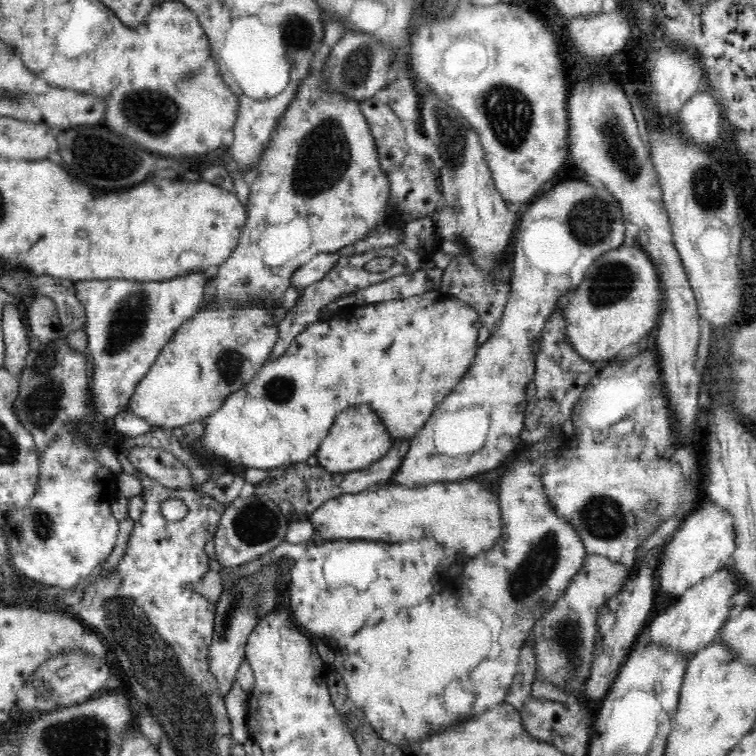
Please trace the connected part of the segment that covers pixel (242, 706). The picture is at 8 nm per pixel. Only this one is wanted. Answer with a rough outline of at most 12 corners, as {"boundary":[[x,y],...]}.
{"boundary":[[234,681],[223,696],[233,742],[249,738],[249,693]]}

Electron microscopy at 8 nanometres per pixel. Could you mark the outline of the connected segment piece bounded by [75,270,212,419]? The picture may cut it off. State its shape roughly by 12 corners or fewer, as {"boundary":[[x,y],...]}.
{"boundary":[[208,270],[75,283],[100,419],[204,304]]}

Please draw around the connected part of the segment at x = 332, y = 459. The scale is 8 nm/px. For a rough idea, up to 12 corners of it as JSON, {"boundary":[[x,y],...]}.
{"boundary":[[366,405],[341,412],[318,450],[327,472],[369,469],[392,447]]}

